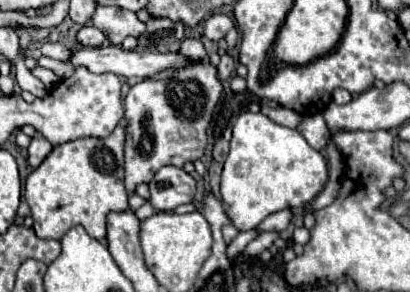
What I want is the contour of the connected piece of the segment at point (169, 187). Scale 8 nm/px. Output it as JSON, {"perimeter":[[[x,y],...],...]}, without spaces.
{"perimeter":[[[165,166],[149,182],[151,206],[159,212],[171,212],[181,204],[187,204],[195,196],[195,180],[183,168]]]}

